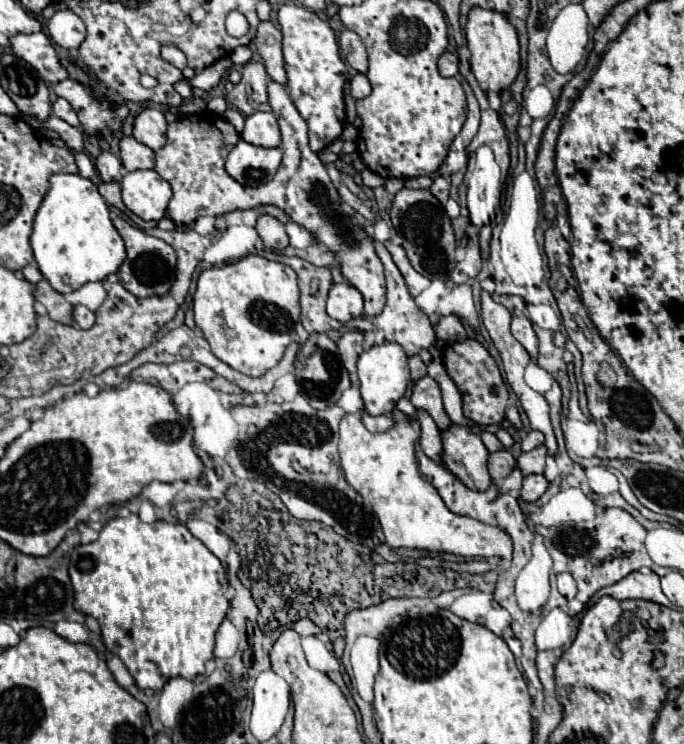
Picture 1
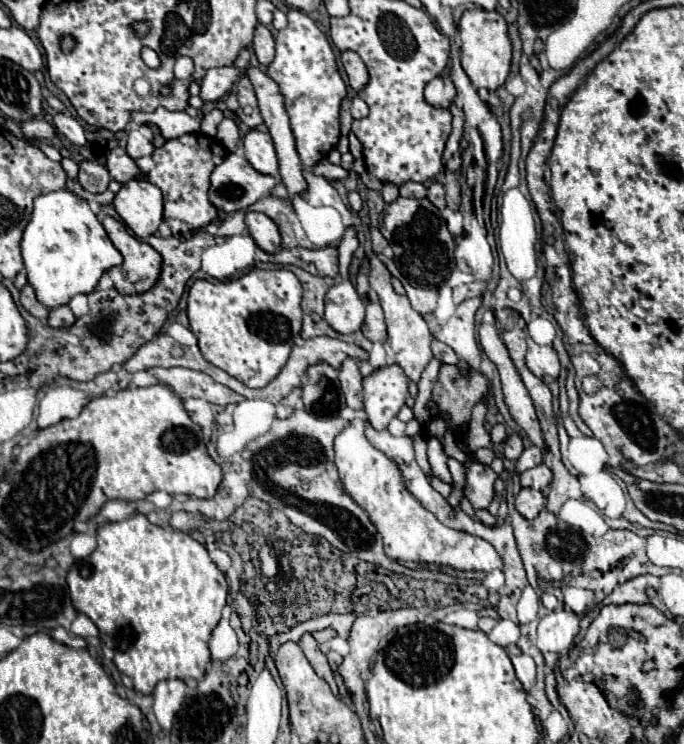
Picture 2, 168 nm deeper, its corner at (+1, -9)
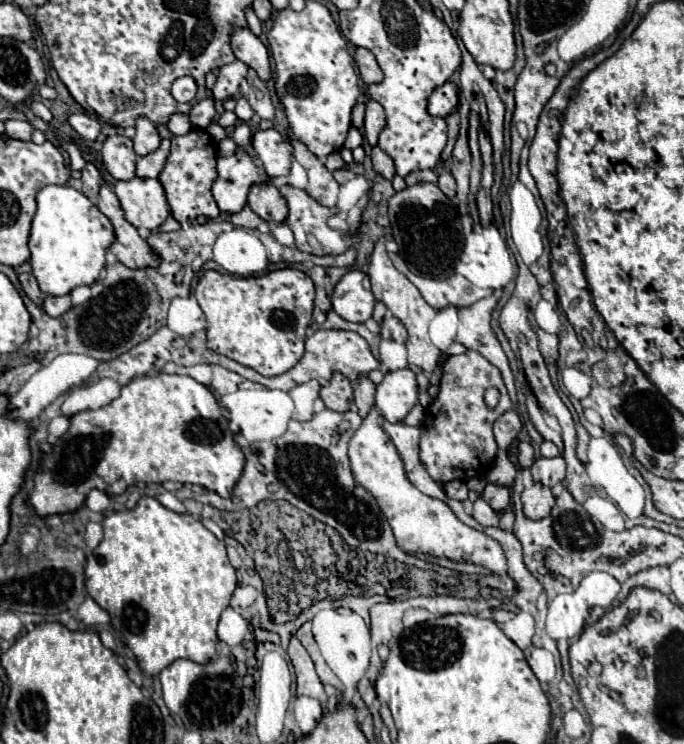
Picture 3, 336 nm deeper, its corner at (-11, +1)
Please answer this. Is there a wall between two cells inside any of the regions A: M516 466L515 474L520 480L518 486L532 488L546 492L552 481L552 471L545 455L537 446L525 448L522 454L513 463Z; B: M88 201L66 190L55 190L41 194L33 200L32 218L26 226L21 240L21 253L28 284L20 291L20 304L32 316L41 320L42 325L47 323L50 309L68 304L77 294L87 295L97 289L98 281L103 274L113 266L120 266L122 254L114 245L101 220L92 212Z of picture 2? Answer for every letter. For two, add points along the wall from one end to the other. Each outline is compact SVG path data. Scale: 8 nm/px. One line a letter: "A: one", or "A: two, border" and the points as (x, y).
A: two, border (544, 461), (525, 469), (517, 476)
B: two, border (29, 283), (35, 291), (35, 296), (49, 309)

